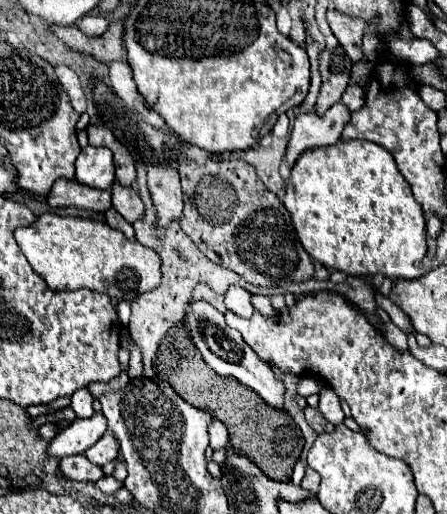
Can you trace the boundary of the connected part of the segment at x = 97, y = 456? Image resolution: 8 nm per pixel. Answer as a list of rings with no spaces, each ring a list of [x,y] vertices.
[[[107,429],[105,435],[103,435],[93,447],[89,447],[89,449],[85,451],[85,455],[89,457],[91,463],[101,465],[101,467],[103,467],[105,463],[113,461],[113,459],[119,455],[119,443],[117,443],[113,431]]]

